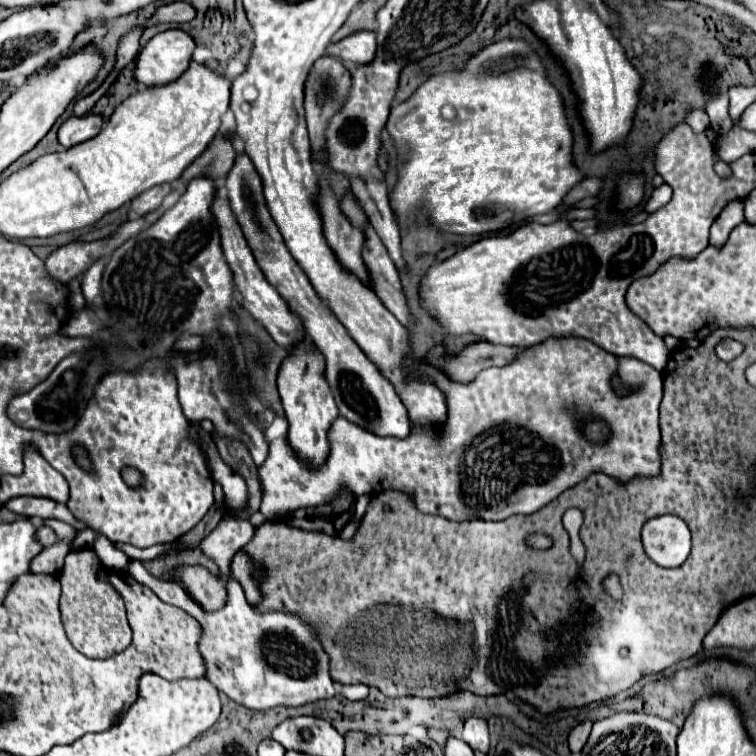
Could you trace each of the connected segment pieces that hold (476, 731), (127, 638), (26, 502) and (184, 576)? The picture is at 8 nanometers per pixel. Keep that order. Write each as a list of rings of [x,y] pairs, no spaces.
[[[469,717],[463,729],[463,741],[471,745],[471,749],[479,749],[483,753],[489,751],[489,727],[481,717]]]
[[[93,549],[71,551],[61,571],[61,619],[65,633],[73,647],[83,655],[95,659],[107,659],[127,648],[132,641],[132,630],[128,624],[126,609],[121,595],[111,585],[105,585],[97,577],[101,561]]]
[[[15,497],[9,499],[5,507],[23,517],[39,517],[39,519],[53,517],[53,519],[63,519],[67,523],[77,523],[65,505],[45,497]]]
[[[181,565],[171,573],[173,579],[183,581],[193,601],[205,611],[219,611],[227,605],[227,575],[211,573],[203,565]]]

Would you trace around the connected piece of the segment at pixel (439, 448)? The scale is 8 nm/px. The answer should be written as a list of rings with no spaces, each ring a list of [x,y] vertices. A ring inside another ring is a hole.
[[[461,337],[461,339],[449,339],[449,341],[443,343],[443,345],[447,345],[449,349],[459,349],[459,347],[465,347],[465,345],[467,345],[465,349],[461,349],[461,351],[457,351],[457,353],[449,353],[443,345],[433,345],[433,347],[425,353],[425,361],[427,361],[429,365],[427,365],[427,363],[417,363],[417,365],[413,367],[415,373],[427,375],[427,377],[437,385],[437,389],[445,395],[447,417],[445,417],[445,421],[443,421],[441,425],[435,425],[435,427],[429,427],[429,425],[425,425],[425,427],[411,425],[409,435],[407,435],[405,439],[399,439],[399,437],[379,437],[379,435],[375,435],[375,433],[371,433],[371,431],[367,431],[367,429],[363,429],[363,427],[347,421],[345,417],[337,417],[337,419],[331,423],[329,431],[327,431],[327,437],[329,437],[329,455],[327,455],[327,459],[319,465],[319,469],[315,469],[315,467],[311,467],[311,465],[305,465],[305,461],[295,453],[295,449],[291,449],[287,437],[273,439],[273,441],[269,443],[269,455],[267,455],[265,463],[259,467],[259,477],[261,477],[263,487],[260,512],[264,513],[267,519],[283,517],[285,513],[295,511],[295,509],[299,509],[299,507],[317,507],[317,505],[323,505],[323,503],[329,501],[341,487],[345,487],[345,489],[351,491],[355,497],[359,497],[359,495],[363,495],[363,493],[371,493],[371,491],[383,491],[383,489],[407,491],[407,493],[413,497],[413,501],[415,501],[415,505],[417,505],[417,509],[419,509],[421,513],[441,515],[441,517],[445,517],[445,519],[467,521],[467,519],[473,517],[473,519],[483,519],[483,521],[501,521],[501,519],[507,519],[507,517],[515,515],[515,513],[535,513],[537,509],[541,509],[543,505],[547,505],[549,501],[553,501],[557,495],[561,495],[565,489],[577,485],[579,481],[587,479],[587,477],[589,477],[591,473],[595,473],[595,471],[607,473],[607,475],[611,475],[611,477],[619,477],[619,481],[629,481],[629,479],[635,477],[635,475],[657,475],[657,473],[659,473],[659,453],[657,453],[657,447],[659,447],[659,423],[657,423],[657,419],[659,419],[659,403],[661,403],[661,397],[663,397],[663,375],[661,375],[655,367],[651,367],[651,365],[647,365],[647,363],[643,363],[641,359],[635,359],[635,357],[617,357],[617,355],[613,355],[613,353],[607,353],[605,349],[601,349],[599,345],[595,345],[593,341],[583,339],[583,337],[549,337],[549,339],[545,339],[545,341],[539,343],[539,345],[525,347],[523,351],[521,351],[519,347],[503,347],[503,345],[491,345],[491,343],[483,343],[483,341],[475,343],[475,341],[479,341],[479,339],[475,339],[475,337]],[[615,373],[619,375],[621,385],[625,385],[627,389],[631,389],[629,395],[617,395],[617,393],[615,393],[615,387],[617,387],[619,393],[627,393],[627,391],[619,385],[619,381],[613,379]],[[589,421],[603,421],[603,423],[609,427],[609,437],[607,437],[607,441],[591,443],[591,441],[587,441],[587,437],[583,437],[583,423],[589,423]]]

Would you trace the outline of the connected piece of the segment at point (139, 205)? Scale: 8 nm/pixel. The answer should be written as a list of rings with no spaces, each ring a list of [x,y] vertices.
[[[167,185],[153,187],[153,189],[149,189],[149,191],[141,193],[139,197],[135,197],[135,199],[131,201],[129,209],[131,209],[131,213],[133,213],[133,215],[139,215],[139,217],[141,217],[141,215],[147,215],[149,211],[159,209],[159,205],[161,205],[163,197],[165,197],[165,195],[169,195],[169,193],[171,193],[171,189],[167,189]]]

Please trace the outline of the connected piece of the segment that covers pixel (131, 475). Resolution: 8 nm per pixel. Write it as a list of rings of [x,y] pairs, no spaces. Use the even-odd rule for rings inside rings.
[[[123,469],[121,471],[123,473],[123,481],[129,485],[129,487],[133,487],[133,489],[137,489],[137,487],[141,487],[143,485],[143,475],[141,475],[141,471],[137,471],[137,469]]]

